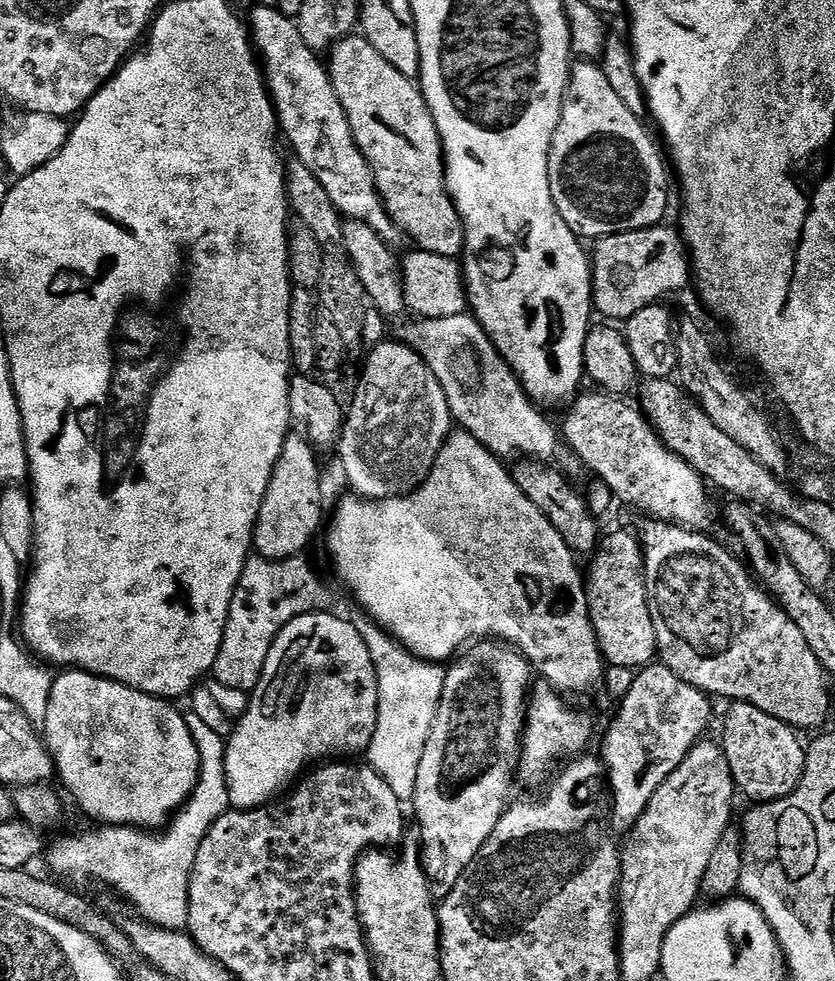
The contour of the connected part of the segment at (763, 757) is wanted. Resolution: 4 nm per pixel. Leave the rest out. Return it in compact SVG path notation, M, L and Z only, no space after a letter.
M725 696L713 697L711 729L719 730L723 738L738 740L723 747L724 754L730 764L733 780L737 791L747 800L752 802L752 768L762 770L772 768L764 762L794 762L794 754L802 754L803 741L791 734L775 720L767 718L763 713L757 712L751 705L743 705L732 698Z

